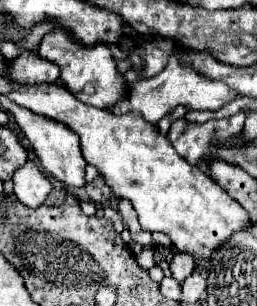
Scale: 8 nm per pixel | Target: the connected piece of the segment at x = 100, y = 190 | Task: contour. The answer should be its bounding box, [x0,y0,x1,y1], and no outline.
[86,178,112,204]

